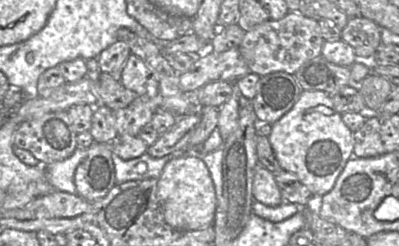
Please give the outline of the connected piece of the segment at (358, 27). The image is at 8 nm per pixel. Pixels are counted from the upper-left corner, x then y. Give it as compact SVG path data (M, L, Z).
M363 16L350 17L341 32L341 40L348 43L359 59L368 59L381 43L381 27Z

